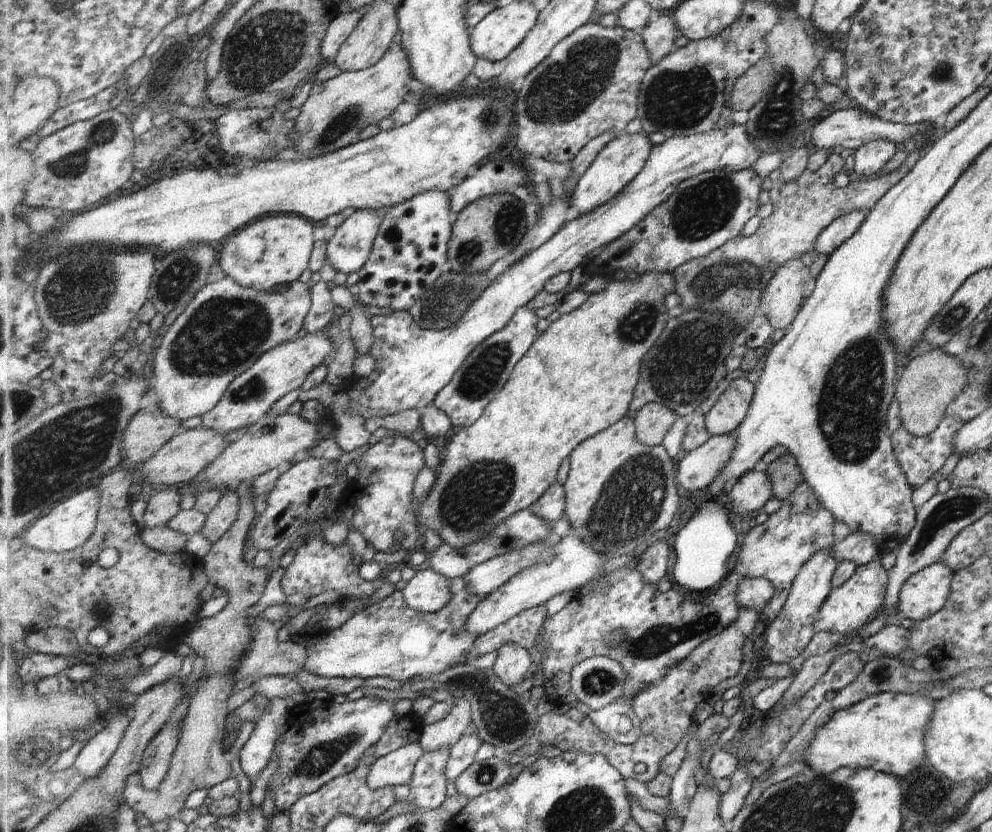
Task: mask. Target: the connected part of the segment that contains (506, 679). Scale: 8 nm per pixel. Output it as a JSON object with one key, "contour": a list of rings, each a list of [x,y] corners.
{"contour":[[[511,643],[500,648],[493,668],[507,686],[517,686],[527,678],[531,666],[536,666],[534,653],[517,643]]]}

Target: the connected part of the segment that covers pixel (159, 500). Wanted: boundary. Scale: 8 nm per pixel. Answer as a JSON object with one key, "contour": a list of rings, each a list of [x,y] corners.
{"contour":[[[176,488],[160,490],[151,494],[144,513],[145,527],[155,528],[168,525],[181,510],[182,491]]]}

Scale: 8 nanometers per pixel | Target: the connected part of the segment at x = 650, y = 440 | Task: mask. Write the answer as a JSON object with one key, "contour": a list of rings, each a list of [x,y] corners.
{"contour":[[[649,403],[633,416],[640,441],[652,447],[663,442],[678,417],[668,406],[659,403]]]}

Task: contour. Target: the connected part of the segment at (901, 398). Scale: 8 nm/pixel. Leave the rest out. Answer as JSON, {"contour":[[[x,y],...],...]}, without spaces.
{"contour":[[[931,349],[912,358],[894,385],[901,425],[917,437],[929,434],[944,417],[948,404],[957,398],[966,383],[966,368],[941,349]]]}

